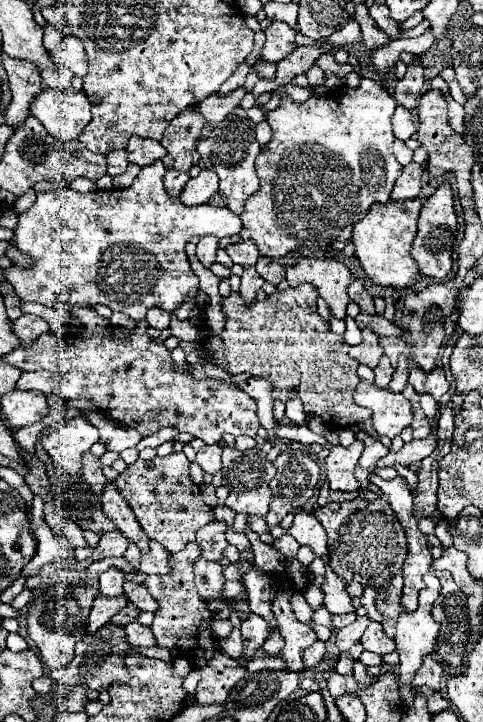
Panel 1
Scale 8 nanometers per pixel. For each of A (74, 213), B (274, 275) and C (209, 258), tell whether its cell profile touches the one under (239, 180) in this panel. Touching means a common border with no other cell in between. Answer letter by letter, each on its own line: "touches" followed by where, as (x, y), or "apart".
A: touches (232, 211)
B: apart
C: apart

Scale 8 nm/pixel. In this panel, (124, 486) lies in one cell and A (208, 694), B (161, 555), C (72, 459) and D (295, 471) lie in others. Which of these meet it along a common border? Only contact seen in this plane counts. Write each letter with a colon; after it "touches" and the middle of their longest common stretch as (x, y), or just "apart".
A: touches (183, 548)
B: touches (161, 545)
C: apart
D: apart

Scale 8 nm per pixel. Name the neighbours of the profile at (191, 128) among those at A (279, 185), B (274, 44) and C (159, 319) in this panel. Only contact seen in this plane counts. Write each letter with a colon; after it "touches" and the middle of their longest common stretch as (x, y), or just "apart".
A: apart
B: apart
C: apart

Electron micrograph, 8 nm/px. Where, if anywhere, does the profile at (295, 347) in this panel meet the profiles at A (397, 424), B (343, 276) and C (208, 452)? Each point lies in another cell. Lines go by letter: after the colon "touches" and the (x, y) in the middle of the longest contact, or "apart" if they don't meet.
A: touches (357, 404)
B: touches (309, 283)
C: apart

